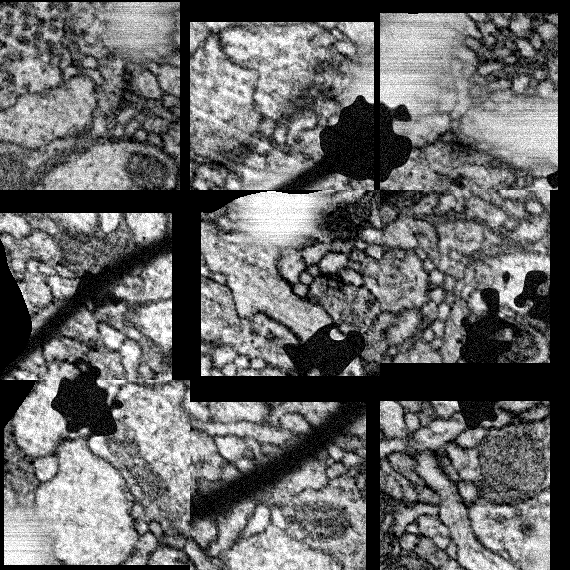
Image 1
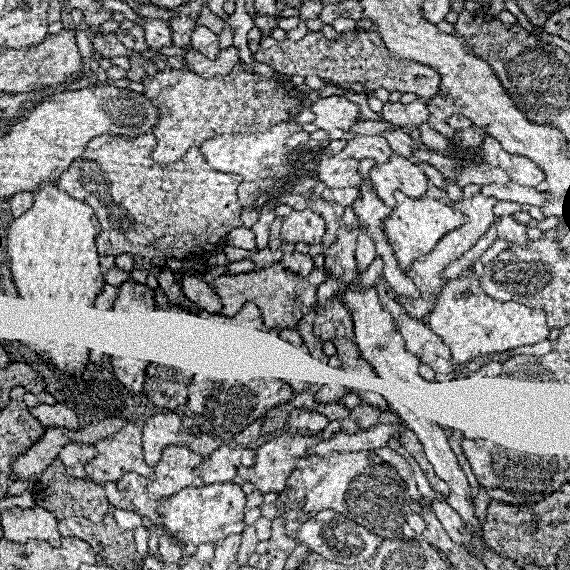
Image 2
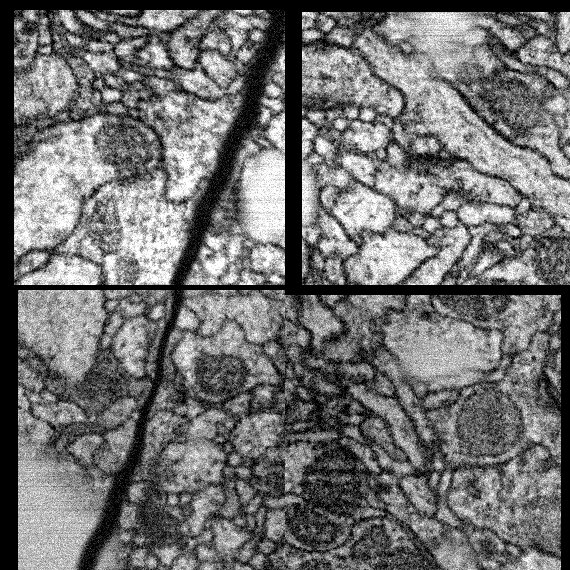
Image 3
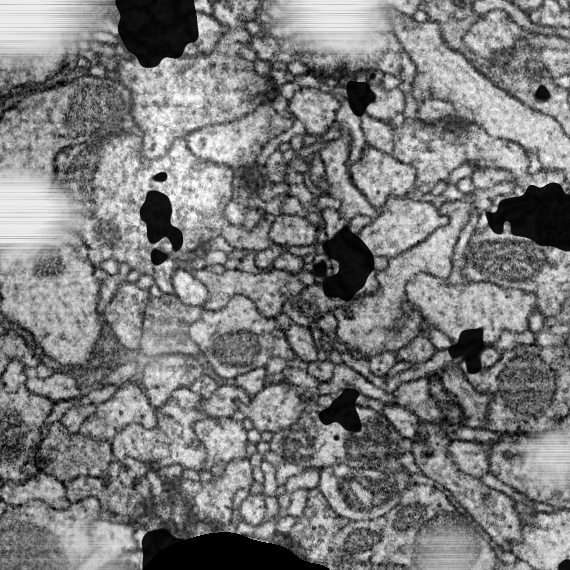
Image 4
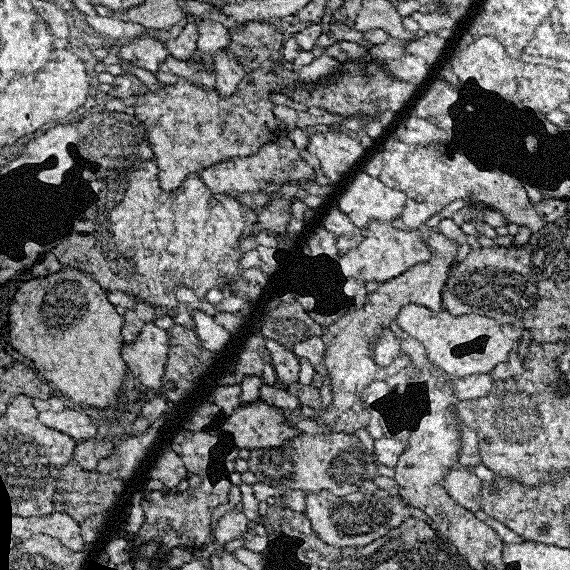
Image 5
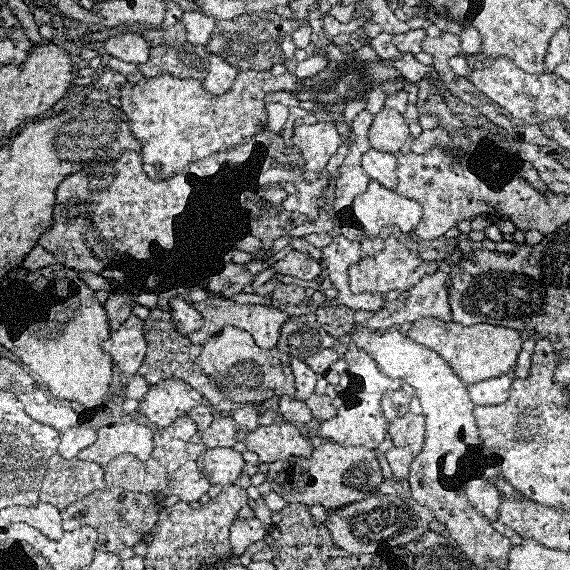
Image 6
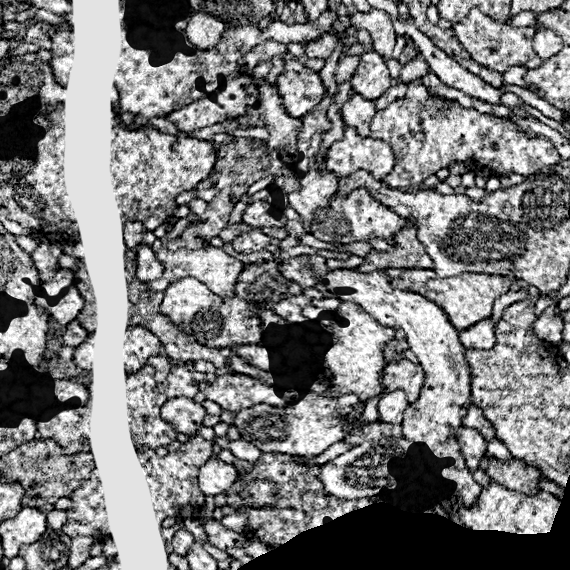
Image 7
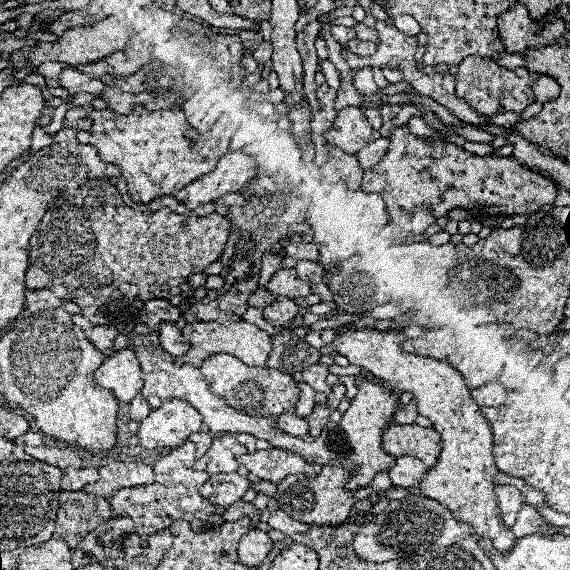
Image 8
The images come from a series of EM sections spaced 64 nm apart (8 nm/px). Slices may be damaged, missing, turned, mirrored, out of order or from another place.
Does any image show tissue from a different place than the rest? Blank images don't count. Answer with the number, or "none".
none

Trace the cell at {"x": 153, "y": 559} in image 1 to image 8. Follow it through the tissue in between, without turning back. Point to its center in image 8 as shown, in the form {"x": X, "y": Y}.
{"x": 121, "y": 372}

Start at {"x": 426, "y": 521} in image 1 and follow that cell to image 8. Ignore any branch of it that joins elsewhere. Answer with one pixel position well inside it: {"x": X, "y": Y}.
{"x": 510, "y": 500}

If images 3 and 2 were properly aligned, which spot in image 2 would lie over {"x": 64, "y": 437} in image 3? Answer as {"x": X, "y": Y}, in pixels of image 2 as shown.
{"x": 57, "y": 443}

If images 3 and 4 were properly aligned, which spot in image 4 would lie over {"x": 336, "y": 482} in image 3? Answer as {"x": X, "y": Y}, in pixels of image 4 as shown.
{"x": 378, "y": 448}

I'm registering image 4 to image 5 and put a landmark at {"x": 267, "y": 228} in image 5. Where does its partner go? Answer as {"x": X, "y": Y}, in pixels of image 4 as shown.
{"x": 246, "y": 187}

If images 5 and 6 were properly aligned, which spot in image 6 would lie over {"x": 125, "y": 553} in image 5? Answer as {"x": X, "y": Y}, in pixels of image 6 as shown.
{"x": 145, "y": 566}

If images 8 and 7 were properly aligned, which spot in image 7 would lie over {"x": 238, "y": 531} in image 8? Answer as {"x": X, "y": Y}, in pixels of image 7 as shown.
{"x": 197, "y": 458}

